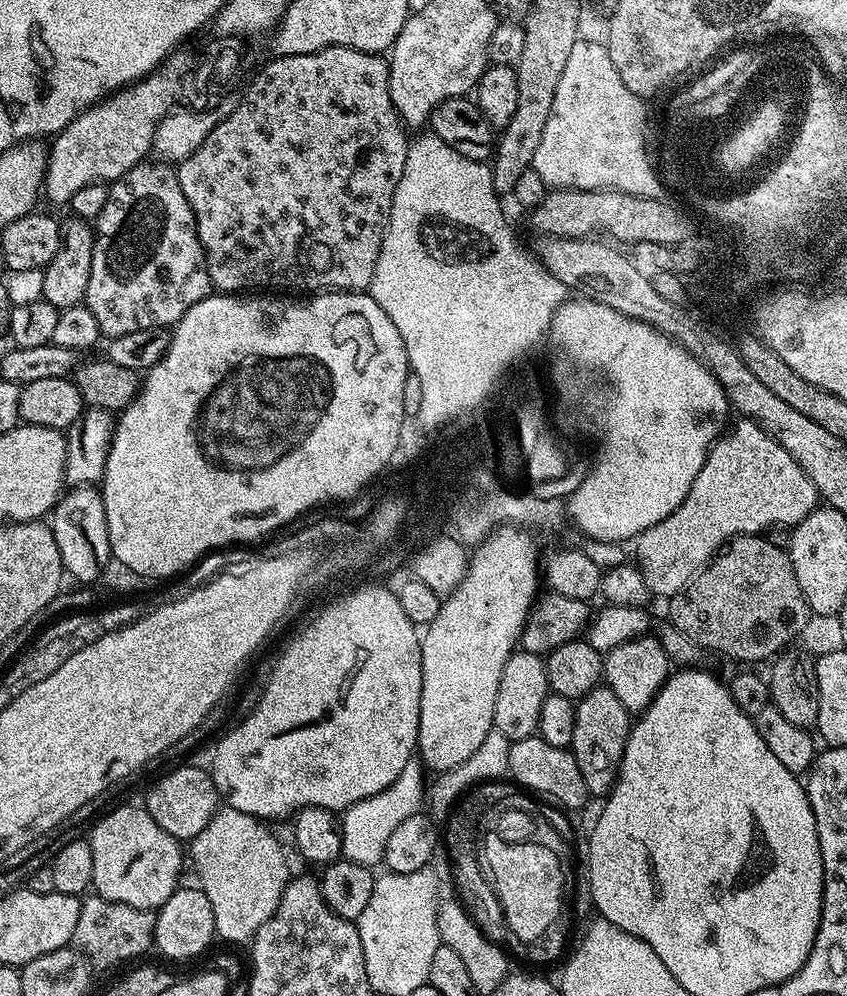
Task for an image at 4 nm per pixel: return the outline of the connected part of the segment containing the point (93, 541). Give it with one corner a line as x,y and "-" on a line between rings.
96,486
68,488
50,513
50,527
65,573
80,584
94,583
100,576
99,552
109,551
103,491

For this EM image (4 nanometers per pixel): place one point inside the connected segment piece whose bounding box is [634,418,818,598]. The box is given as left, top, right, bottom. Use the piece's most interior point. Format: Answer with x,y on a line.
749,482

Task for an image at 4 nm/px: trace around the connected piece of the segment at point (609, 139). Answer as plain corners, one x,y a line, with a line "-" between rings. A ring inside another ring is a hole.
581,39
570,50
570,58
566,61
566,66
562,69
562,78
558,81
558,94
554,94
554,106
550,106
550,118
546,118
546,130
542,130
542,142
538,142
538,150
534,150
532,168
538,172
549,189
557,188
577,188
587,192
625,192
635,196
654,196
661,195
662,180
658,175
657,169
652,169
652,164
648,161
648,152
644,149
644,104
645,101
634,95
630,90
626,90
626,82
622,82
622,77
618,75
618,70
614,70
614,62
610,62
610,54
603,43
596,40

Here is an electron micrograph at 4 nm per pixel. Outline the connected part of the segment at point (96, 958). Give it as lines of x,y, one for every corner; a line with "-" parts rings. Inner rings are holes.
95,894
81,899
78,926
74,926
72,939
93,969
112,968
123,960
132,960
153,947
152,932
156,929
156,912
147,912
122,902
110,902

